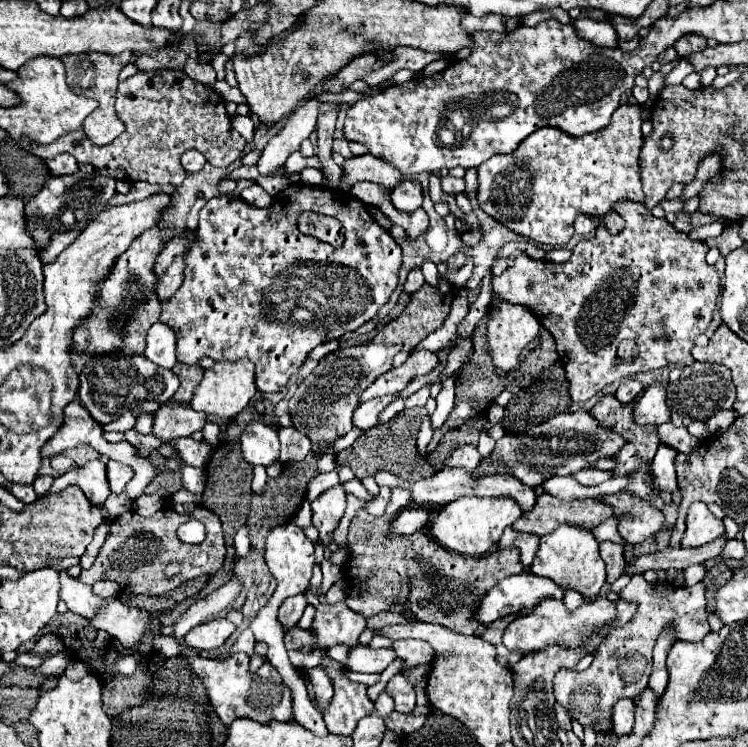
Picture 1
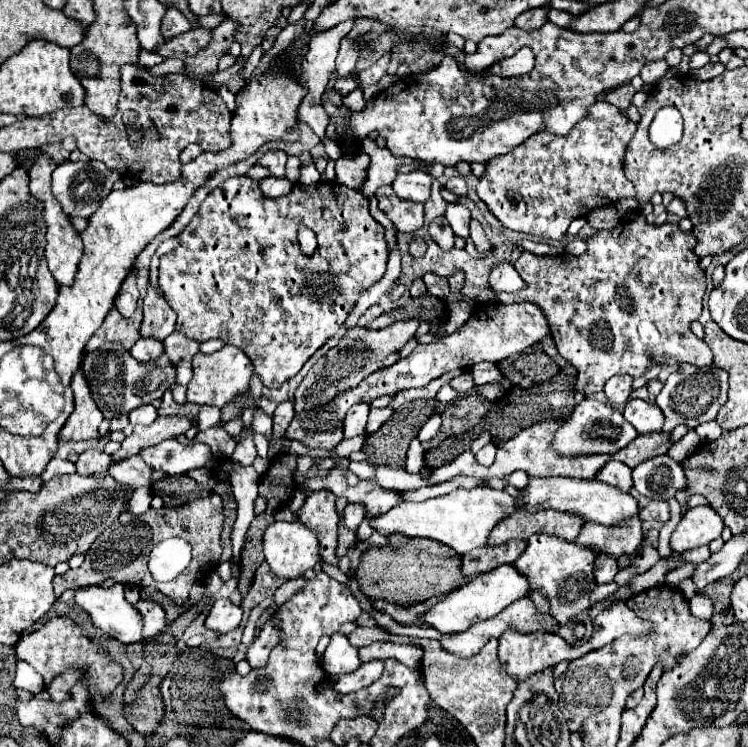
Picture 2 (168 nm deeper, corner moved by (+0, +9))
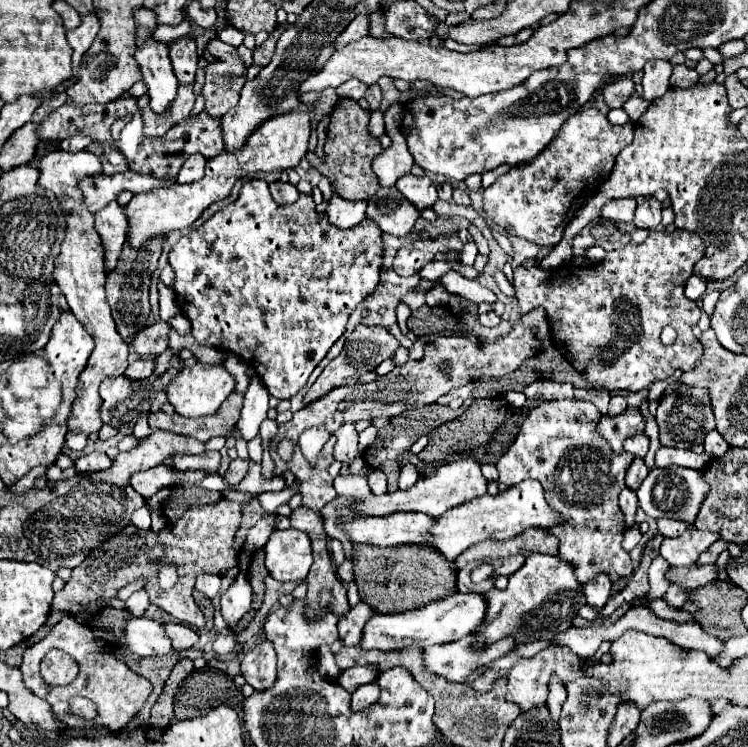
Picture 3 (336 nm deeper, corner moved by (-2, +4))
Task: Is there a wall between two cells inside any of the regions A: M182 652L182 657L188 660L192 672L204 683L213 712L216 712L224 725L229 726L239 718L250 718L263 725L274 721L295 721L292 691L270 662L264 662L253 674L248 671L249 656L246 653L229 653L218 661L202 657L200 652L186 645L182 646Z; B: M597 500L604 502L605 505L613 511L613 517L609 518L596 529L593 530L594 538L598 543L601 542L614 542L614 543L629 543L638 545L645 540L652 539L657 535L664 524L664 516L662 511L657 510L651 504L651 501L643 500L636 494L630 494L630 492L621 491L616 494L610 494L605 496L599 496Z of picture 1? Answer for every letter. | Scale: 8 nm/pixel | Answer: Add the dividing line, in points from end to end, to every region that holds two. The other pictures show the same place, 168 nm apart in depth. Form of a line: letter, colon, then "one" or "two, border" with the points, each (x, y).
A: one
B: two, border (612, 517), (616, 520), (617, 532), (624, 542)

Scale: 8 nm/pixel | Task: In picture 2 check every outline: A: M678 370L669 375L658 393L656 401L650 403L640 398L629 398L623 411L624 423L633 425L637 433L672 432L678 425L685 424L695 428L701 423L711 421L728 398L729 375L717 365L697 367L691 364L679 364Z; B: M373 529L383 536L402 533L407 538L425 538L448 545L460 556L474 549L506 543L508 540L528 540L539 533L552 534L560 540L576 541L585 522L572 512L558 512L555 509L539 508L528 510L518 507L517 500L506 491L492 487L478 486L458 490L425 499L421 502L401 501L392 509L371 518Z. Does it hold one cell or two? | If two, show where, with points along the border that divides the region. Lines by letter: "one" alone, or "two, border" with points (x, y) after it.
A: two, border (655, 401), (664, 417), (661, 430)
B: two, border (518, 507), (488, 534), (487, 543)

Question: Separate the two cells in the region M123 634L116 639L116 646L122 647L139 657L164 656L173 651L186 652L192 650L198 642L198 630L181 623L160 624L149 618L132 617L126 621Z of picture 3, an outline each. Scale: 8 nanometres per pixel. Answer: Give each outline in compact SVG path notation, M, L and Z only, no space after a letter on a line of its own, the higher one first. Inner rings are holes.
M132 617L125 625L122 636L116 639L116 646L139 657L164 656L175 651L163 624L145 617Z
M175 622L163 624L163 630L165 630L167 636L170 637L170 641L172 641L172 646L174 646L175 651L179 653L192 650L196 642L198 642L199 632L193 629L193 627Z

